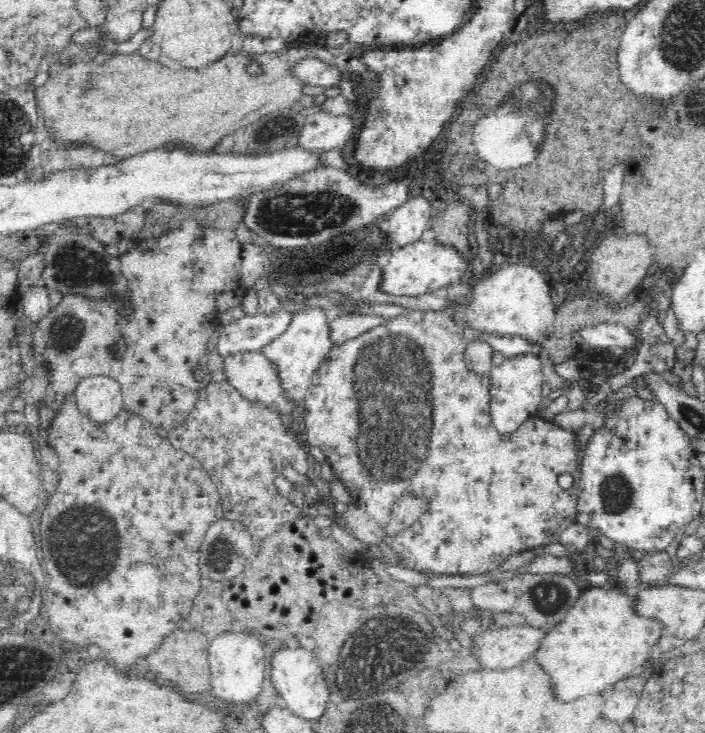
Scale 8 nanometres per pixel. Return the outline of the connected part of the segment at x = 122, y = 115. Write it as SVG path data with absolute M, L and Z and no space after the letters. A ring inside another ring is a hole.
M286 49L285 51L279 50L273 53L265 54L252 54L251 52L238 52L238 54L232 54L230 51L224 56L220 57L217 62L211 63L201 69L188 69L180 66L172 66L172 70L166 70L166 66L162 66L160 62L154 62L154 60L148 60L148 58L140 55L138 50L130 54L122 54L122 56L116 56L115 53L112 58L107 58L103 64L97 64L90 62L73 63L69 68L61 68L54 74L50 75L48 81L34 89L36 103L38 104L38 113L40 119L44 124L44 130L50 130L52 133L55 131L56 139L60 140L60 143L92 143L96 144L96 147L102 150L107 150L110 154L120 156L120 158L128 158L130 154L140 154L140 152L146 152L146 150L154 150L154 148L166 148L176 149L176 146L180 148L195 148L197 150L208 151L210 148L219 147L220 143L227 136L232 135L238 129L244 128L249 124L259 121L262 118L280 114L284 108L292 108L300 98L302 98L302 90L304 90L305 82L300 79L300 76L296 75L296 66L300 61L307 60L308 57L312 57L312 54L306 49ZM250 62L256 62L260 66L260 74L256 76L250 76L246 72L248 64Z

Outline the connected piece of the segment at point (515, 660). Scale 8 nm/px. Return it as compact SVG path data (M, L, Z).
M515 622L499 629L485 627L474 636L478 642L476 656L482 664L494 668L514 668L532 658L540 638L546 638L547 632L538 632L538 629L535 630L527 623Z

